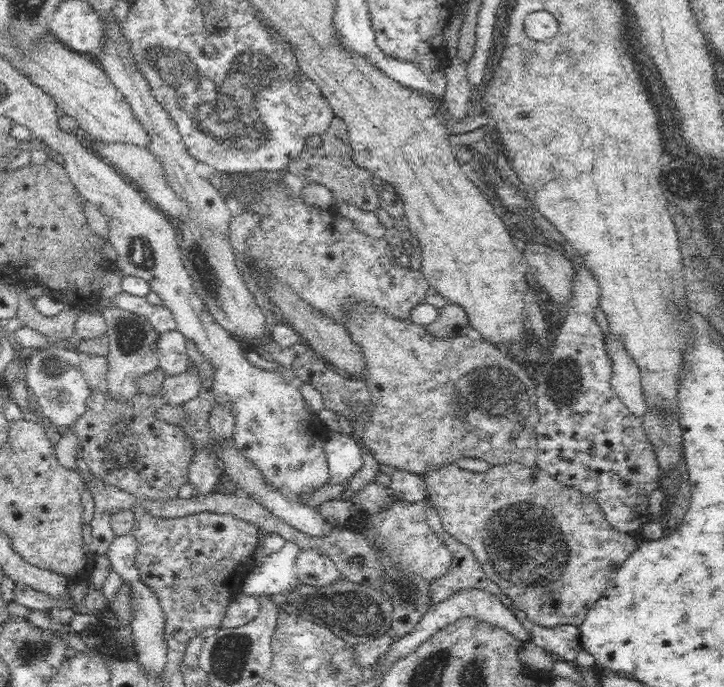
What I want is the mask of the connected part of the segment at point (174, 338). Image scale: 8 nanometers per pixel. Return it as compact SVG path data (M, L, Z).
M176 328L160 334L156 357L158 369L166 376L182 374L188 368L187 338Z

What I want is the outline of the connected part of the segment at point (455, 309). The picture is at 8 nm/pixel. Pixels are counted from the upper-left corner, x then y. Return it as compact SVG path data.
M447 302L446 306L439 309L435 320L426 326L435 337L466 336L472 328L470 319L464 307Z

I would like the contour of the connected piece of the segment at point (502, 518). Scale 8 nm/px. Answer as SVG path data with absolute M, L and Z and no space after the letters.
M516 461L507 465L492 465L487 472L468 472L468 470L461 470L456 463L444 466L436 471L431 471L425 476L425 484L429 494L429 500L435 507L440 523L447 533L466 544L474 557L482 565L486 576L494 583L496 583L500 590L511 600L513 608L522 610L527 614L527 618L531 623L544 627L558 626L559 624L574 624L580 626L587 612L594 608L598 599L606 592L607 584L613 574L622 566L622 563L639 548L637 544L639 536L636 533L625 533L614 528L606 520L606 515L602 511L602 507L590 499L588 495L582 495L582 491L576 487L569 487L562 484L560 481L554 479L546 471L541 470L537 465L530 468L524 464L517 464Z

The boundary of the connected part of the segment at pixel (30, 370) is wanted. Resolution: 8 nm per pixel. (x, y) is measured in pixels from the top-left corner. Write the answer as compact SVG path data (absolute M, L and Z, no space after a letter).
M64 346L38 349L38 352L29 358L26 367L27 386L34 391L47 423L61 430L71 428L86 411L86 402L92 392L81 371L79 352L75 349L66 349Z

